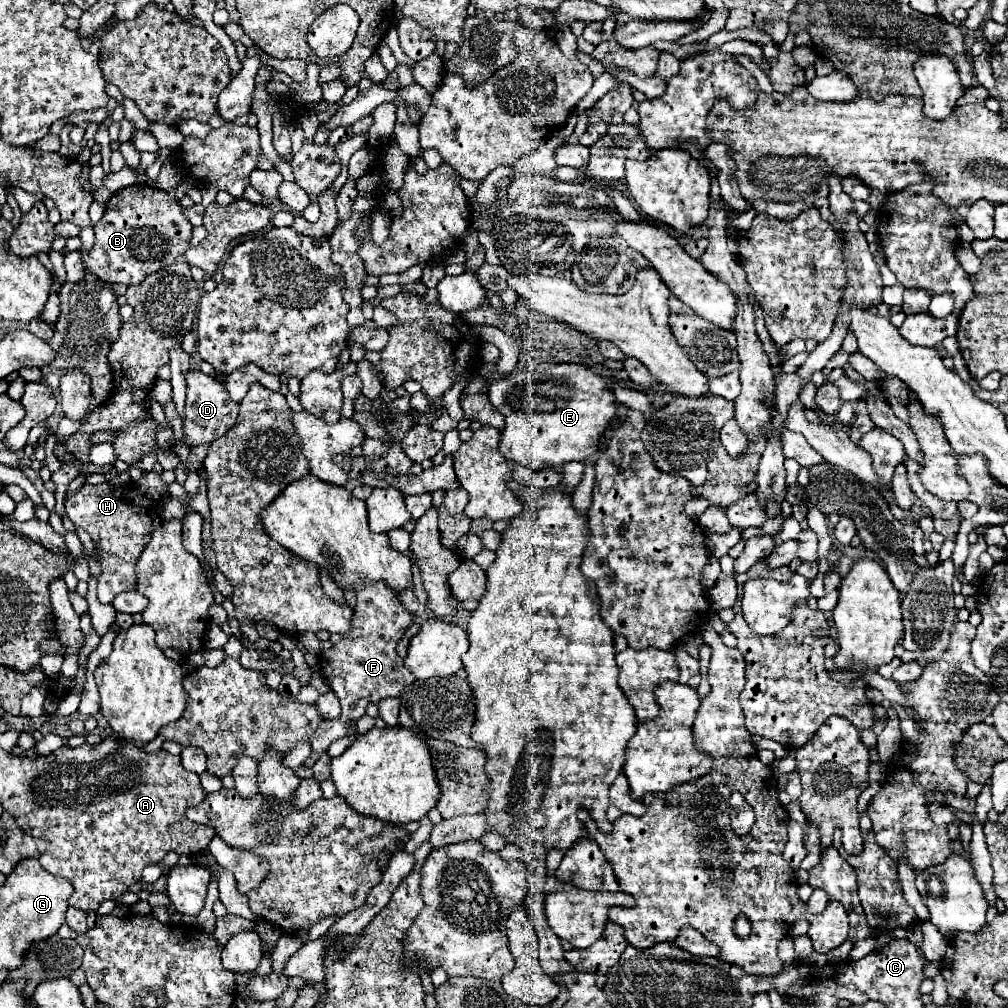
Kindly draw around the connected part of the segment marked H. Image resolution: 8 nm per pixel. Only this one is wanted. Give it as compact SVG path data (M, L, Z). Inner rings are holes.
M144 472L140 480L132 480L124 486L110 486L108 482L96 486L84 484L76 494L66 498L68 518L76 526L84 528L98 548L102 566L98 576L98 600L102 604L110 604L120 592L136 588L136 562L144 546L150 542L152 532L162 524L162 518L158 516L158 504L162 500L160 494L168 496L168 484L162 482L160 474ZM148 498L154 498L154 502Z

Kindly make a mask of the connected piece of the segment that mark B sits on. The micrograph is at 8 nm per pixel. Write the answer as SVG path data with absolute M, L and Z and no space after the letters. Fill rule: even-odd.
M134 184L120 190L106 202L104 216L92 226L96 242L90 254L82 252L84 266L110 284L138 284L158 268L180 260L190 248L192 224L168 192L148 184Z

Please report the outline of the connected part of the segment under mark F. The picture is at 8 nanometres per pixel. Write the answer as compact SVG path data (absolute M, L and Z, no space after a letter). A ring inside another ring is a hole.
M376 582L370 586L356 588L356 610L350 622L350 632L344 634L344 638L330 650L322 652L322 674L326 676L326 682L330 684L334 694L340 698L342 714L338 716L338 720L320 722L310 740L312 752L306 758L304 766L312 768L334 740L346 738L350 734L348 728L360 716L366 714L368 704L378 704L384 698L398 696L404 684L414 682L414 674L410 674L410 670L404 668L404 660L396 652L396 646L404 636L404 630L412 622L414 616L410 618L410 614L402 608L400 600L396 598L396 592L386 588L386 584Z

